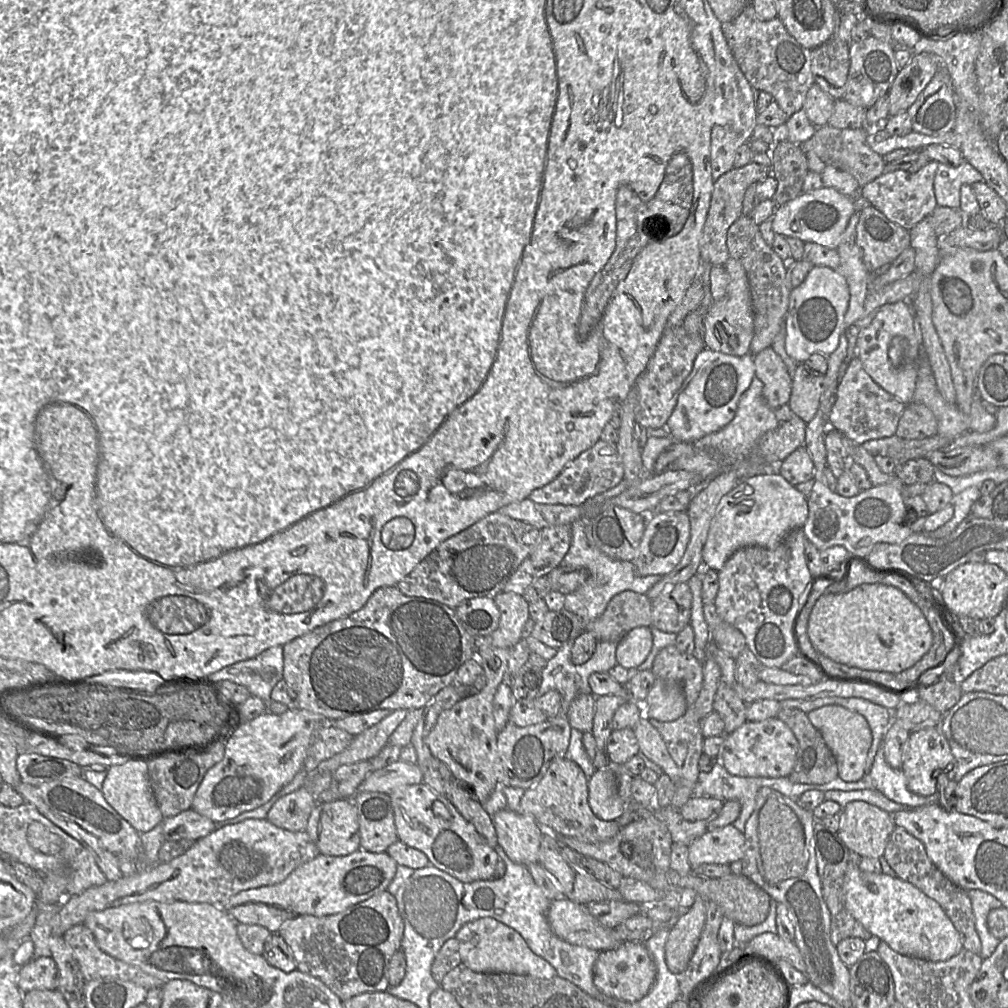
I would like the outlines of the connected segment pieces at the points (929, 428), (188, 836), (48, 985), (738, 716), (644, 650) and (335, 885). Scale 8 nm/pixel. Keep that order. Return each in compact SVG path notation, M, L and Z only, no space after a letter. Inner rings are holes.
M911 402L899 419L895 435L904 440L923 439L938 433L937 420L925 405Z
M192 808L176 816L164 818L162 824L166 841L197 841L208 836L216 829L215 822L200 815Z
M49 957L32 958L19 967L17 984L22 993L57 989L57 967Z
M720 681L714 696L713 711L722 718L725 734L732 733L747 721L745 702L723 681Z
M648 626L636 627L616 643L616 662L623 668L634 669L645 661L652 646L651 628Z
M357 849L345 856L318 854L293 870L283 881L241 891L222 904L226 911L246 903L264 903L280 907L295 916L322 917L339 913L346 908L386 891L393 880L397 863L386 853Z

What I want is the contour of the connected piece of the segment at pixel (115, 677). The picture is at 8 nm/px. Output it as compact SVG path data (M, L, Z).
M112 670L91 676L94 681L102 681L111 686L132 690L155 691L166 682L160 675L151 671Z

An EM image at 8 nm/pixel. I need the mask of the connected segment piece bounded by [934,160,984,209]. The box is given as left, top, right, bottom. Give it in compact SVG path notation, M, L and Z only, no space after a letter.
M965 160L958 166L939 163L934 177L937 205L960 208L961 186L983 180L981 173Z

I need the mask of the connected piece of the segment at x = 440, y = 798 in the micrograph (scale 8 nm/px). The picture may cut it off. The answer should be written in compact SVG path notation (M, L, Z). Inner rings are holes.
M423 782L398 787L388 795L393 807L398 840L423 852L429 865L461 882L494 878L499 855L478 837L474 828L444 795Z

